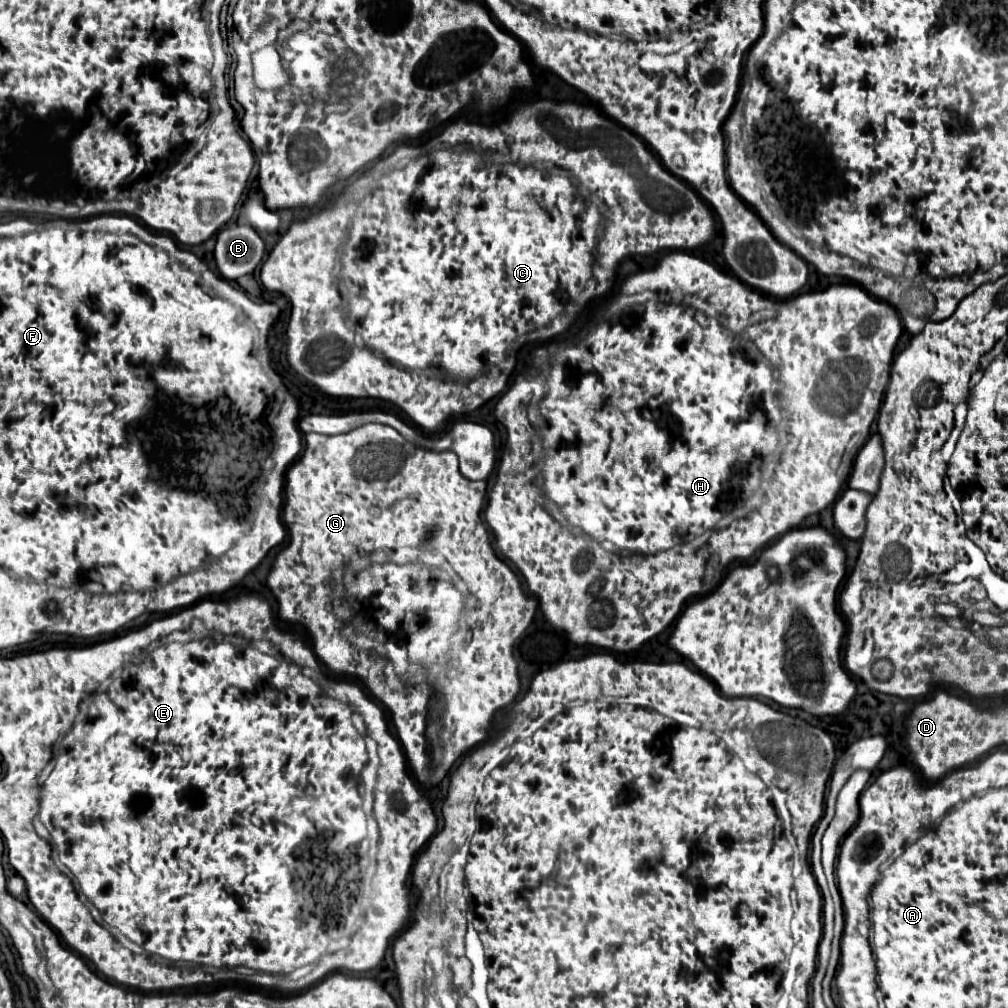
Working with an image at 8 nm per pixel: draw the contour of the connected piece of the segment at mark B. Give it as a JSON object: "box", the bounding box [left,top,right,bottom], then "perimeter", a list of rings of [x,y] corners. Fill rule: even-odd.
{"box":[214,224,264,280],"perimeter":[[[230,224],[228,228],[220,230],[216,236],[216,248],[214,248],[214,259],[219,274],[226,280],[238,280],[244,274],[252,274],[254,268],[262,262],[264,256],[264,242],[250,226],[238,226]]]}

